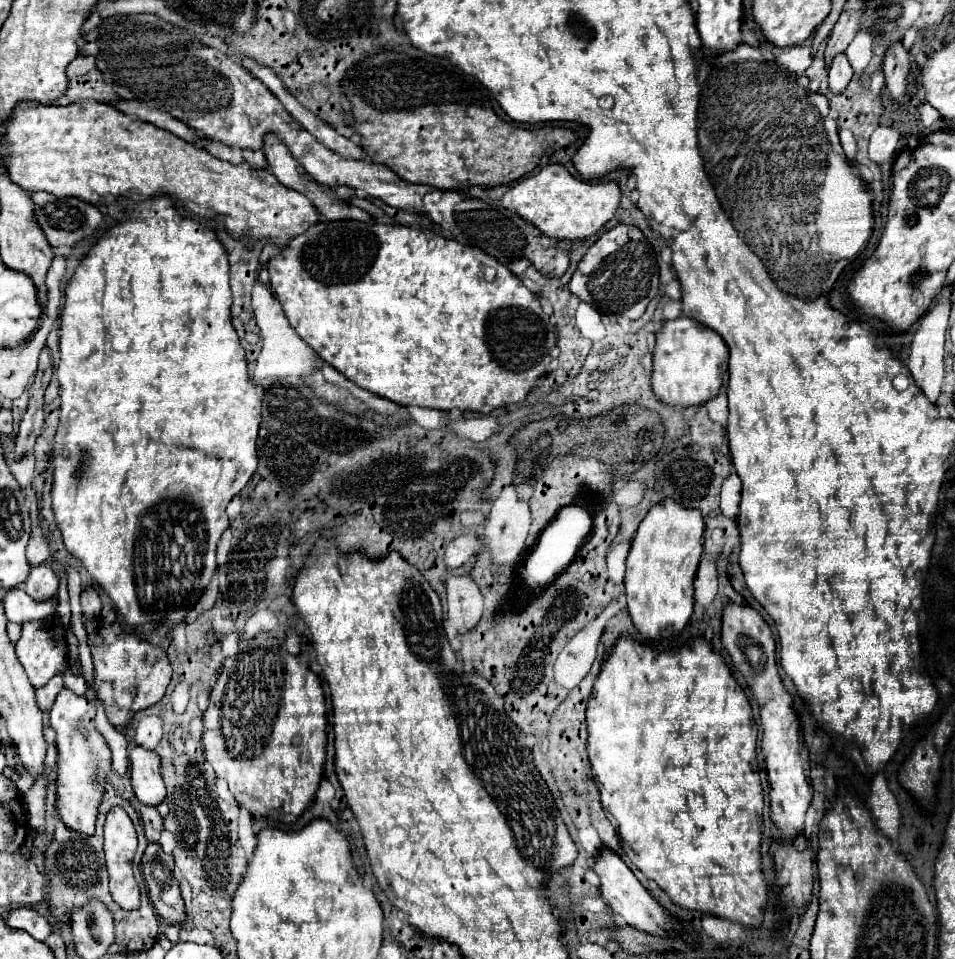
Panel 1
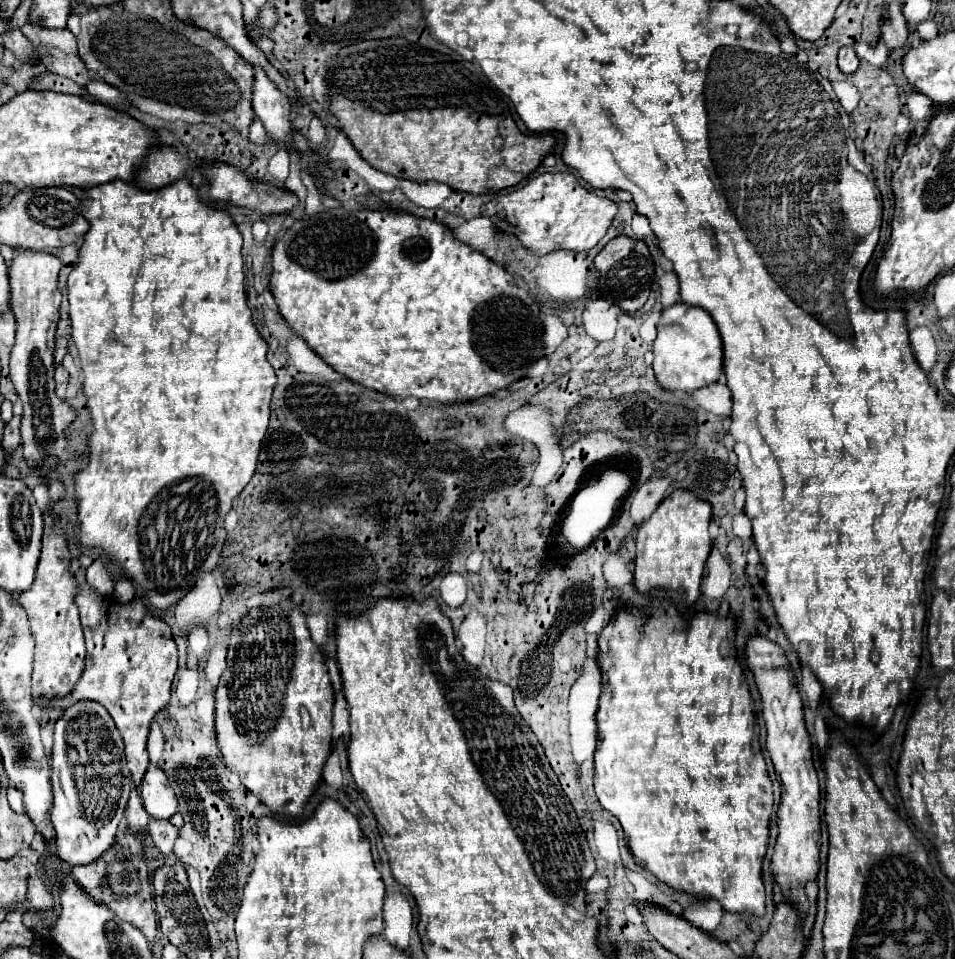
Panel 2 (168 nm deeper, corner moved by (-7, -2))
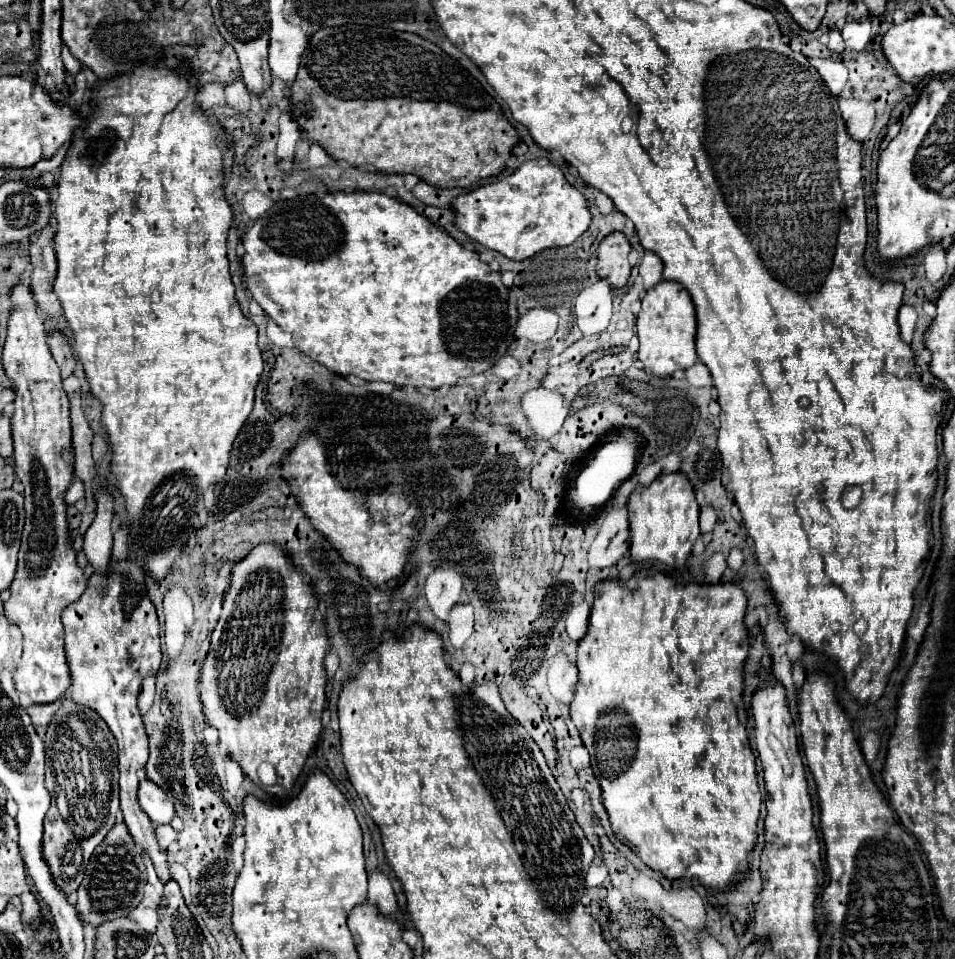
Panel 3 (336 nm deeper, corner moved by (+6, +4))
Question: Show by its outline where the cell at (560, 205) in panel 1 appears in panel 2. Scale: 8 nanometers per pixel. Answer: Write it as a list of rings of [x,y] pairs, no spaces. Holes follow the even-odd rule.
[[[541,173],[521,189],[499,195],[481,207],[481,215],[489,217],[499,231],[515,235],[527,251],[539,255],[557,249],[587,251],[595,247],[615,213],[617,205],[613,201],[587,191],[573,173]]]

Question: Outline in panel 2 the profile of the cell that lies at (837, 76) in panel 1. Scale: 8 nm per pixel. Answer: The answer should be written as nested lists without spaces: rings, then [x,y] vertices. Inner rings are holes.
[[[841,47],[839,51],[839,69],[843,73],[853,73],[859,67],[859,59],[855,55],[853,47]]]

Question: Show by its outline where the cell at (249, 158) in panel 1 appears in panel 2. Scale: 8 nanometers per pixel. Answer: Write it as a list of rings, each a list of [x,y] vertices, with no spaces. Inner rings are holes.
[[[253,117],[253,121],[251,121],[249,139],[251,139],[251,143],[255,143],[255,145],[263,145],[263,143],[267,141],[267,131],[265,131],[263,123],[259,123],[257,117]]]

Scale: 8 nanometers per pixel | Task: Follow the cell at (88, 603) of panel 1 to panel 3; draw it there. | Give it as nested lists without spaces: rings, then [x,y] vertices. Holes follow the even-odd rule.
[[[106,491],[96,493],[96,517],[84,535],[84,553],[96,573],[106,573],[112,551],[112,497]]]

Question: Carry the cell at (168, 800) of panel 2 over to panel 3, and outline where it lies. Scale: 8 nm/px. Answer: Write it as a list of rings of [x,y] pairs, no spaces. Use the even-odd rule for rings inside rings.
[[[142,779],[138,787],[138,805],[150,817],[152,823],[170,823],[174,817],[174,805],[168,795],[150,779]]]

